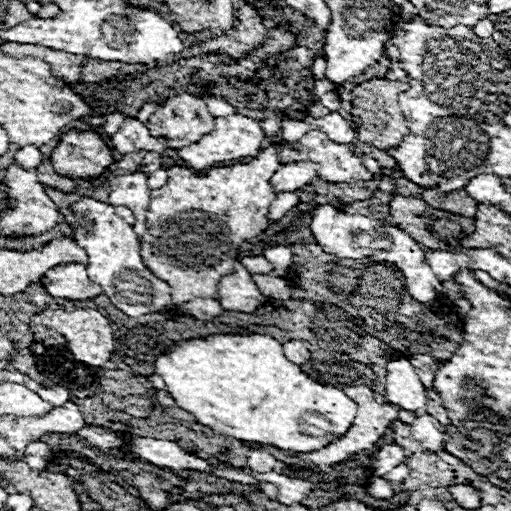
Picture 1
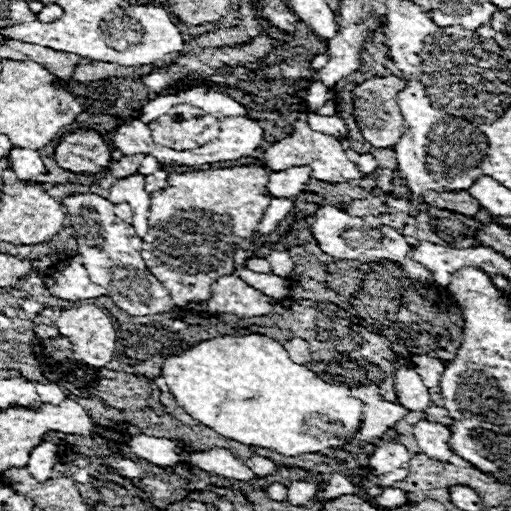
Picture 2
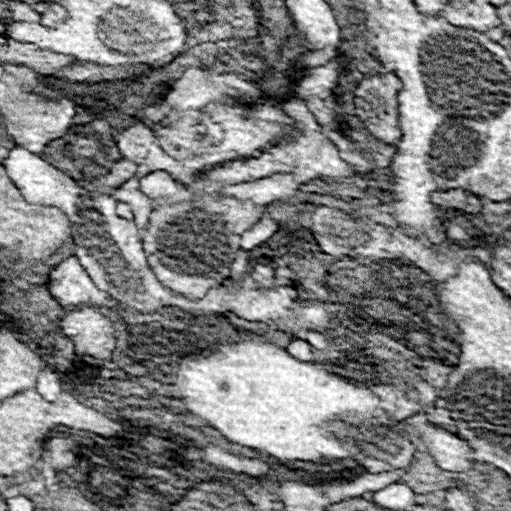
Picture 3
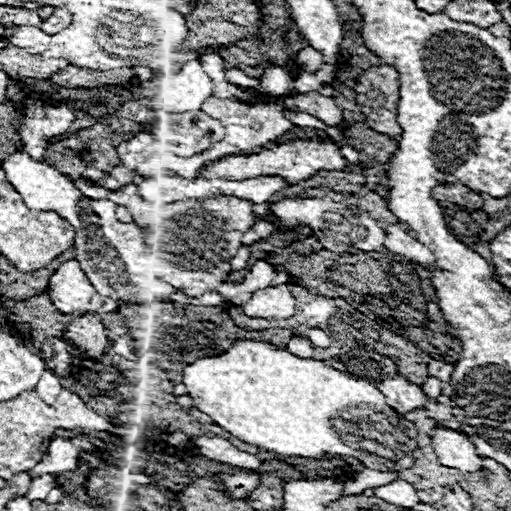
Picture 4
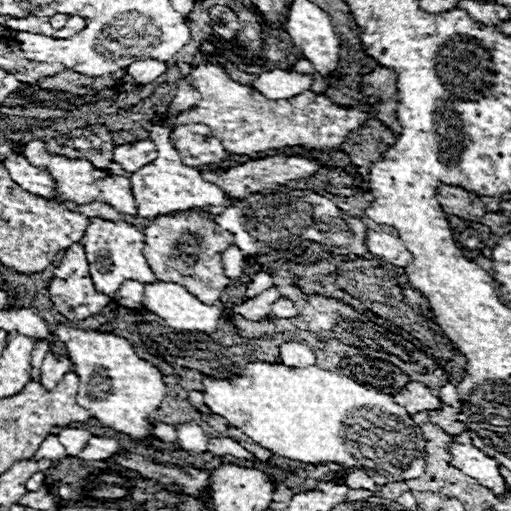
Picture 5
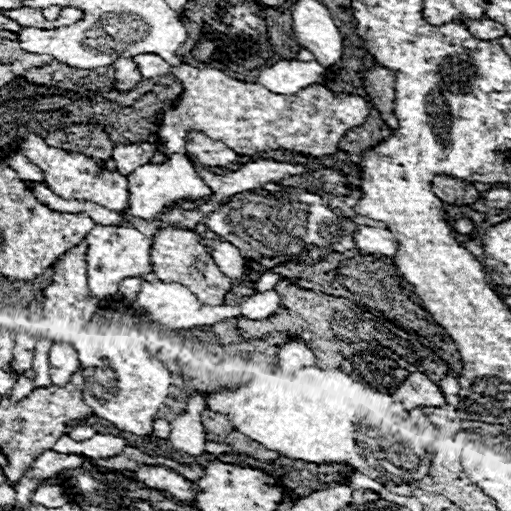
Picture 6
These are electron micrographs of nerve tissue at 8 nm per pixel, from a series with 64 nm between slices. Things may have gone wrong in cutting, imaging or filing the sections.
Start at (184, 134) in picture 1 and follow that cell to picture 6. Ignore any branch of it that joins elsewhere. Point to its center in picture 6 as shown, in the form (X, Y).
(210, 154)

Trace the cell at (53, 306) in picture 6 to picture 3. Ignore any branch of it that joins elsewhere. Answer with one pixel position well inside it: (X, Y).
(70, 284)

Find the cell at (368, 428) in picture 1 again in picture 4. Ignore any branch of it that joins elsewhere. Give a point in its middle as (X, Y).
(405, 397)

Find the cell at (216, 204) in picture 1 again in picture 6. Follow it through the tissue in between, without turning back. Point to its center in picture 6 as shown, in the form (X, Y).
(177, 256)

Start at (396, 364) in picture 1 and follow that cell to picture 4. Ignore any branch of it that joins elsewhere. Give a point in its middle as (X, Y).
(433, 387)

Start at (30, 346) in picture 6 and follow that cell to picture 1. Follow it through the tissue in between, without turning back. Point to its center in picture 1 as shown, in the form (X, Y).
(11, 398)

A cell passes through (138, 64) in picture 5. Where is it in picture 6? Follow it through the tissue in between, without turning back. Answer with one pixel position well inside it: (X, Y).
(247, 118)

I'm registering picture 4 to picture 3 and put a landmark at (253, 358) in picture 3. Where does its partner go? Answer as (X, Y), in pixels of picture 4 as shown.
(253, 354)

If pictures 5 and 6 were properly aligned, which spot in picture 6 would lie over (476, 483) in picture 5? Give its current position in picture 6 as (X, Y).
(479, 486)

